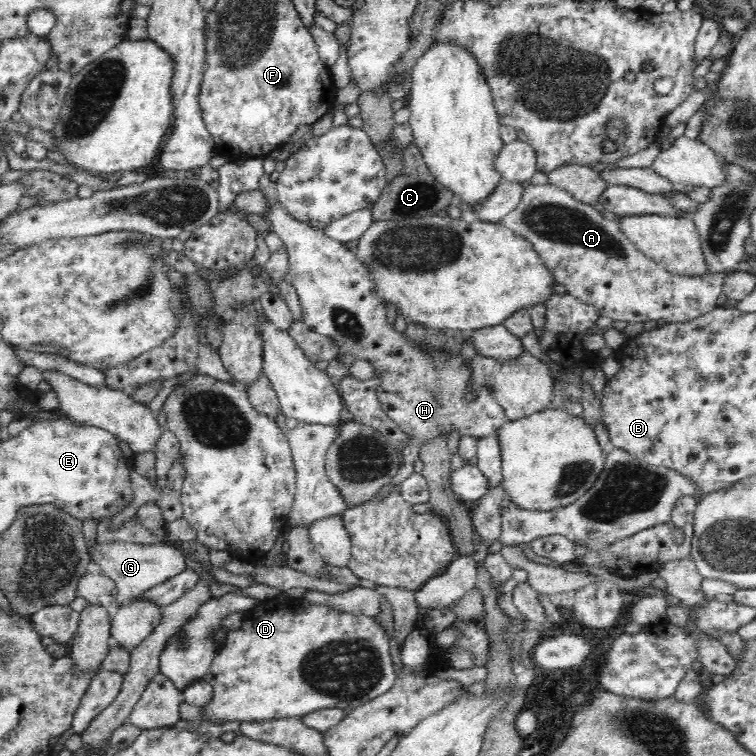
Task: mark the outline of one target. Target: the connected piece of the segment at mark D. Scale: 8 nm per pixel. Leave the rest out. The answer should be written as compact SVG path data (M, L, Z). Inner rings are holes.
M276 596L259 601L247 612L242 627L230 631L211 663L204 681L213 687L214 698L203 706L207 720L252 720L303 717L318 709L355 709L386 694L396 684L397 670L390 656L390 640L386 630L369 615L338 611L326 602L310 602L304 598Z

